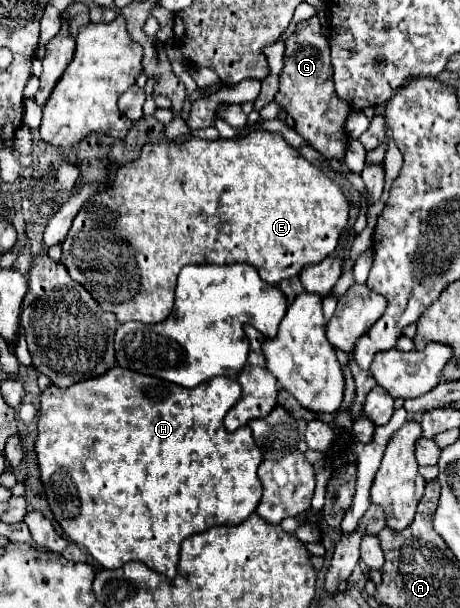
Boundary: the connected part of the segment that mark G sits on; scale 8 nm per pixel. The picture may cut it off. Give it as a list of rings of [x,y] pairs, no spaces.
[[[312,17],[300,23],[292,37],[286,39],[284,71],[280,75],[280,89],[276,93],[276,103],[280,103],[286,113],[294,119],[294,129],[314,147],[322,157],[344,161],[348,139],[344,133],[346,115],[352,111],[350,105],[344,105],[336,97],[332,85],[332,67],[328,57],[328,39],[320,33],[322,25],[318,17]]]

